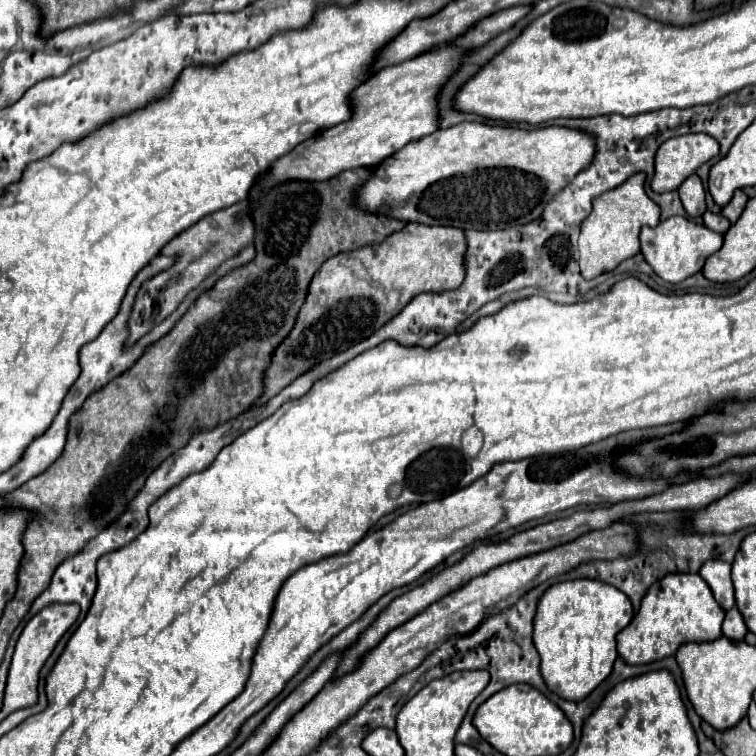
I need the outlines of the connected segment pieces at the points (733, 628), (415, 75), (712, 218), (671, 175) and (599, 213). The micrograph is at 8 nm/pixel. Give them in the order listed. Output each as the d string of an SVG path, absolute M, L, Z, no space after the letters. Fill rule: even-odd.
M732 608L726 612L726 618L722 622L722 634L726 638L732 638L732 640L744 640L744 634L748 632L746 624L744 624L744 618L742 614L738 612L738 608Z
M442 48L436 52L420 54L408 62L386 66L384 70L370 76L362 86L350 94L352 118L336 124L328 130L318 132L286 156L278 158L266 174L272 174L272 182L324 182L352 168L374 168L394 152L404 148L408 142L428 136L438 130L436 94L448 76L460 66L460 58L468 50Z
M706 212L706 214L702 216L702 220L704 220L704 226L708 226L710 230L714 230L714 232L718 232L718 234L724 234L724 232L730 228L730 222L728 222L722 214Z
M708 134L670 138L656 152L656 174L650 188L658 194L676 190L698 166L714 156L718 156L718 142Z
M634 174L622 186L594 198L594 208L590 216L582 222L580 230L580 272L586 280L592 280L604 272L614 270L626 258L632 258L640 252L640 228L656 226L660 222L660 208L644 192L646 174ZM592 238L592 242L590 242Z

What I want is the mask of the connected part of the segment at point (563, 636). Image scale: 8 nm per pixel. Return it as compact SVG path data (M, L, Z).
M568 580L550 586L540 598L534 618L534 644L542 658L540 670L548 690L566 700L584 700L612 672L612 664L618 658L616 634L630 624L632 616L628 596L600 580Z

